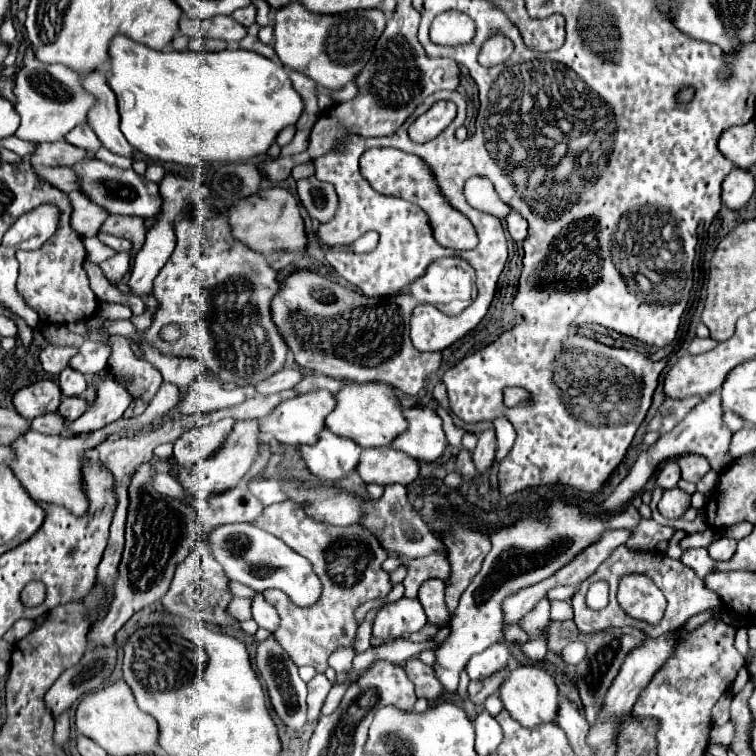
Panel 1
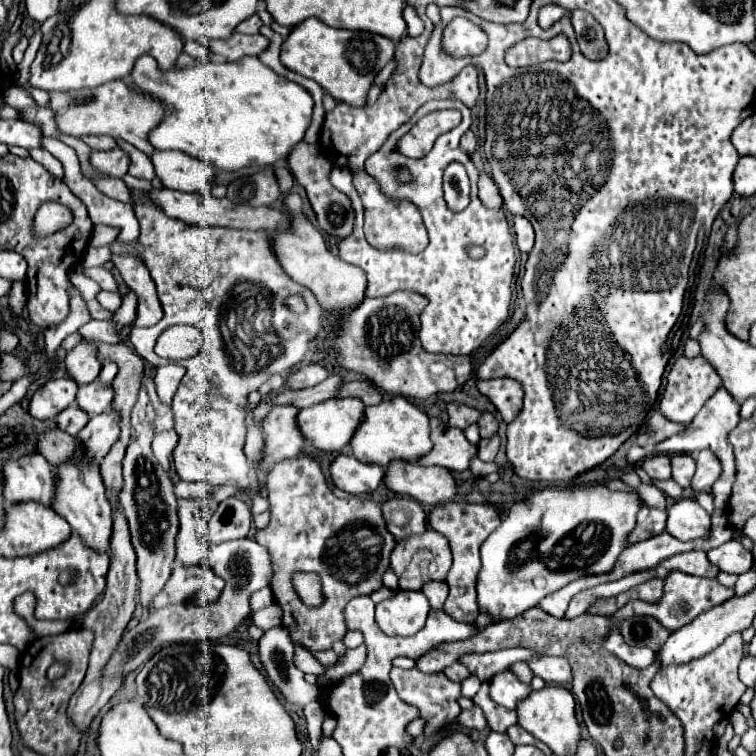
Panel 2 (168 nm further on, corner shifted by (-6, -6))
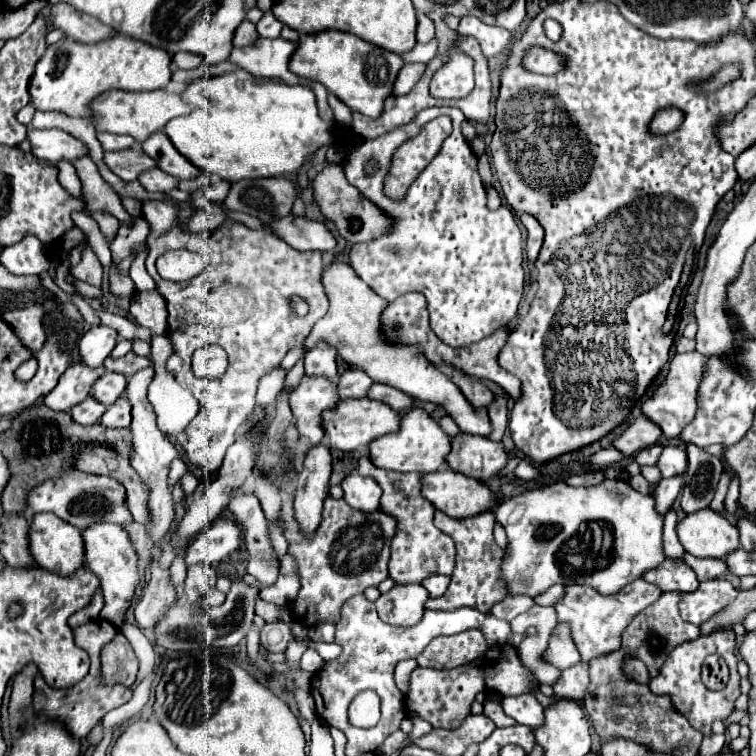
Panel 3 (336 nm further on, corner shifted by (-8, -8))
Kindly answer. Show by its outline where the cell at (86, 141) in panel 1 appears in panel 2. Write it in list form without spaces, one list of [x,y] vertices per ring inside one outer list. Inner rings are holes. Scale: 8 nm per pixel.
[[[84,135],[82,137],[94,151],[108,151],[108,149],[116,149],[118,143],[114,137],[108,135]]]

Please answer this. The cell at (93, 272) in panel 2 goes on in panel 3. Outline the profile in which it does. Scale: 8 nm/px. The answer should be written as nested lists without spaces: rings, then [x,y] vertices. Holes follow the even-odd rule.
[[[88,243],[82,249],[82,261],[72,269],[72,275],[84,283],[90,283],[96,287],[102,285],[102,265]]]

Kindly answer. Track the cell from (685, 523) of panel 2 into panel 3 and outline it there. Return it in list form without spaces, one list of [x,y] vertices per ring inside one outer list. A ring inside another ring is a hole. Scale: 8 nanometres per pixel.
[[[712,509],[684,515],[676,525],[676,533],[684,551],[696,557],[724,559],[724,555],[740,547],[738,529]]]

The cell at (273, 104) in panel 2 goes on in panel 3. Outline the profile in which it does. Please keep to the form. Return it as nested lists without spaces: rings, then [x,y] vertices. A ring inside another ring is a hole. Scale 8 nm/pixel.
[[[236,69],[226,75],[198,79],[186,85],[182,97],[190,105],[190,113],[166,123],[164,133],[174,147],[196,167],[210,175],[218,175],[226,181],[238,181],[246,177],[284,177],[300,169],[304,159],[318,147],[334,141],[334,131],[318,117],[316,99],[310,87],[288,85],[284,81],[254,77],[244,69]]]

